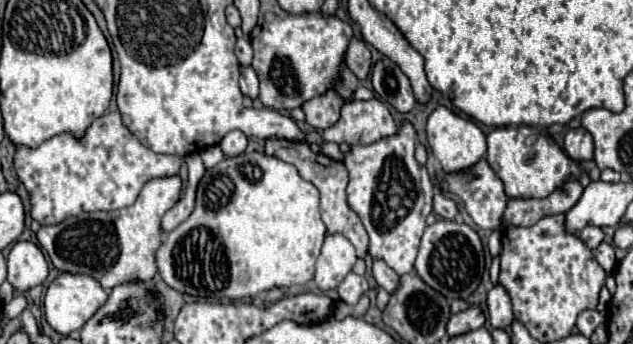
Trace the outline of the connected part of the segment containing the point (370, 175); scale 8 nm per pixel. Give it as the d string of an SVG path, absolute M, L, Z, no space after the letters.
M402 122L398 132L380 138L368 146L354 144L344 154L348 170L348 206L360 216L370 246L370 256L382 258L396 274L412 272L418 254L418 244L426 228L426 216L432 212L434 186L428 170L414 158L416 130L410 122Z

